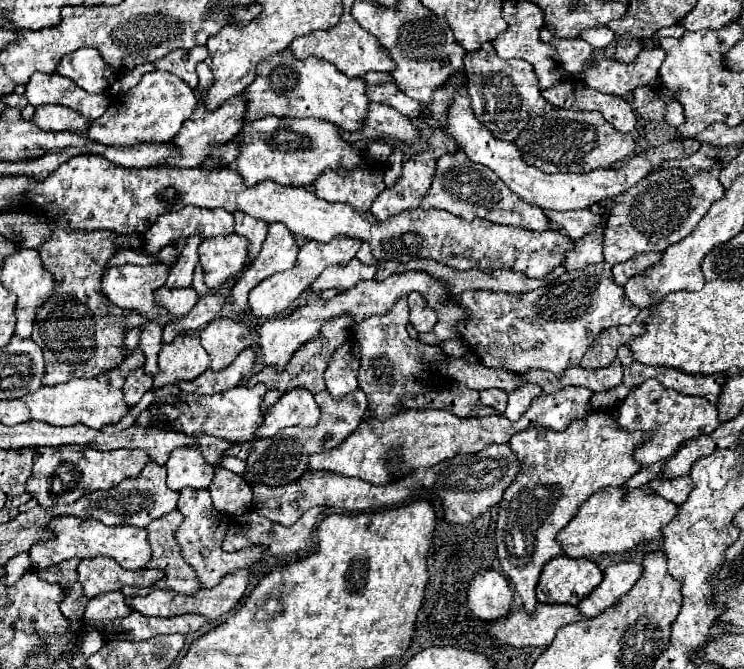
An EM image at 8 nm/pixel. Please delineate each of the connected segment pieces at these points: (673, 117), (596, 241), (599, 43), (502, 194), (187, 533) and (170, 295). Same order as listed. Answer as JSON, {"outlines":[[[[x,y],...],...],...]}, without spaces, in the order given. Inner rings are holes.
{"outlines":[[[[670,101],[668,103],[668,115],[666,115],[666,123],[672,127],[680,127],[684,123],[684,113],[682,113],[682,105],[678,101]]],[[[596,227],[594,231],[590,231],[588,235],[584,235],[582,239],[574,241],[574,249],[568,251],[562,259],[562,265],[572,271],[572,269],[582,269],[586,265],[592,263],[600,263],[604,259],[602,255],[602,227]]],[[[596,27],[596,29],[584,31],[580,37],[582,37],[586,43],[590,43],[594,49],[602,49],[602,47],[606,47],[606,45],[612,41],[614,33],[612,33],[610,29],[606,29],[606,27]]],[[[466,153],[456,155],[444,155],[438,161],[432,185],[428,193],[422,199],[422,209],[444,209],[464,221],[474,219],[488,219],[492,223],[502,225],[520,225],[524,229],[532,231],[546,231],[550,229],[548,219],[544,217],[542,209],[524,201],[514,191],[510,191],[496,173],[480,163],[474,163],[468,159]]],[[[182,489],[180,499],[178,499],[178,511],[184,515],[184,521],[176,529],[174,539],[180,545],[184,561],[196,571],[196,577],[198,577],[198,583],[202,589],[218,585],[220,579],[224,575],[232,573],[234,569],[250,567],[252,563],[260,561],[262,551],[264,551],[260,547],[248,547],[248,549],[242,549],[236,553],[222,551],[222,539],[224,539],[224,521],[222,519],[226,519],[226,515],[220,513],[218,509],[214,509],[208,489]]],[[[192,287],[186,289],[158,289],[156,303],[170,309],[172,315],[186,315],[198,301],[198,293]]]]}

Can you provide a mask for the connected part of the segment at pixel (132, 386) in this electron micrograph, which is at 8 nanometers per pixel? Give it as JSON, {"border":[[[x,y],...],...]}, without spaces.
{"border":[[[138,367],[136,371],[128,373],[126,375],[126,381],[124,381],[124,387],[122,387],[122,393],[124,393],[124,403],[128,407],[134,407],[140,397],[152,387],[152,375],[144,373],[142,367]]]}

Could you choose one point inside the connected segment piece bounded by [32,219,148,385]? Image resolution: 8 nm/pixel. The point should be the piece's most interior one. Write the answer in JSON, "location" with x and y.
{"location":[80,331]}

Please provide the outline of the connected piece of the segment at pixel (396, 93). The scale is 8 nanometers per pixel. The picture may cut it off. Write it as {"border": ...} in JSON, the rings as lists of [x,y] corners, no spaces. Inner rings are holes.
{"border":[[[366,73],[364,83],[366,83],[366,95],[368,95],[370,101],[390,105],[410,119],[418,117],[420,103],[416,99],[406,97],[398,89],[398,85],[392,81],[390,73]]]}

